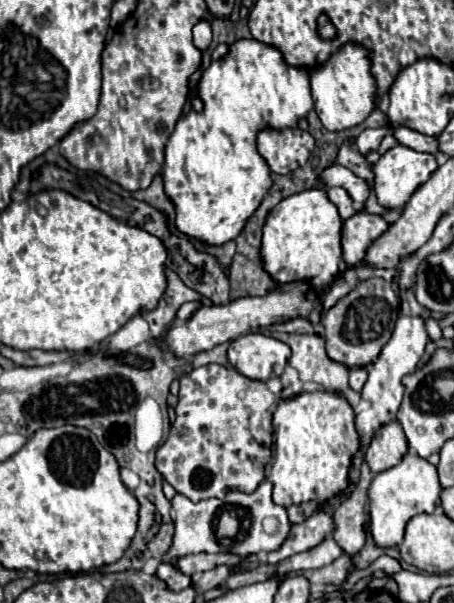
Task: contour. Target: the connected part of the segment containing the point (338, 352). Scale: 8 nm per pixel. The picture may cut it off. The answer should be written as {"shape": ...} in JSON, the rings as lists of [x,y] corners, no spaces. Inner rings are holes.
{"shape":[[[382,278],[362,280],[354,290],[350,290],[344,298],[340,298],[330,310],[322,314],[328,358],[348,368],[366,366],[374,362],[382,346],[390,340],[398,314],[400,314],[400,302],[390,282]]]}

